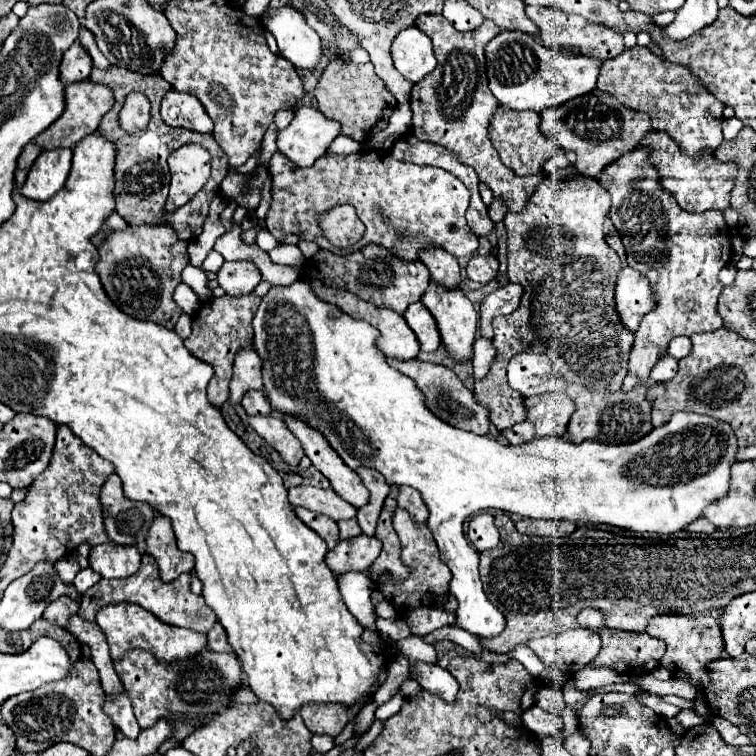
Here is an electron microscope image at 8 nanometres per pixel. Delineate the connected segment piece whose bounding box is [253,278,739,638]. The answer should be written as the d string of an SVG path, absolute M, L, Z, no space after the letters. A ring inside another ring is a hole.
M301 278L291 286L273 286L261 298L253 318L253 330L253 346L263 362L265 394L277 414L299 418L321 432L349 468L377 468L391 486L407 484L421 492L431 512L427 526L433 532L441 558L453 572L449 592L459 600L459 608L451 626L463 628L479 638L499 636L505 630L505 616L483 592L479 552L471 548L463 534L467 516L497 508L535 520L581 520L635 532L673 534L697 520L709 504L729 494L731 466L735 464L739 446L737 436L727 422L691 412L675 412L665 426L653 428L641 440L629 444L609 446L595 440L573 444L561 436L545 436L521 446L499 444L491 436L477 436L437 418L425 406L425 394L415 382L387 364L385 354L377 346L379 330L369 322L351 318L335 304L321 300L309 280Z

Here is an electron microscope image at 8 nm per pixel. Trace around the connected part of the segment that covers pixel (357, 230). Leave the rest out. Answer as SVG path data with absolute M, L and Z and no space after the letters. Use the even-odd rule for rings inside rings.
M341 204L335 206L333 210L325 212L321 218L321 228L325 232L325 236L329 238L329 242L333 242L335 246L347 248L351 244L355 244L361 236L363 236L363 222L357 218L353 206L349 204Z

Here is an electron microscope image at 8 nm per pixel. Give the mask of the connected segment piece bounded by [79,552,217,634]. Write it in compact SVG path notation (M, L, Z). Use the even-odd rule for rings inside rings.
M143 552L143 556L141 556L141 570L135 576L123 578L123 580L117 580L117 582L111 582L111 580L97 582L93 588L89 588L81 596L79 616L89 620L89 622L95 622L95 616L97 616L97 612L103 606L119 604L119 602L131 602L131 604L139 604L139 606L147 608L149 612L159 616L159 620L163 620L167 624L183 626L183 628L191 628L191 630L207 634L213 628L213 624L217 622L217 618L215 618L213 610L205 604L205 600L191 592L191 588L189 588L191 586L191 578L193 578L193 574L185 572L175 582L163 582L161 576L159 576L155 558L151 554L147 554L147 552Z

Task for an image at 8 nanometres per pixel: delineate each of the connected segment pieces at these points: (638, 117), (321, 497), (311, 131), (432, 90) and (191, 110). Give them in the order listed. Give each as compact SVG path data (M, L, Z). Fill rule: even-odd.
M593 90L565 102L565 106L555 106L553 110L541 112L541 132L547 138L553 138L563 150L573 150L577 154L577 170L581 170L581 174L595 176L609 162L617 160L617 156L633 150L651 130L651 120L647 114L625 108L627 106L623 106L613 94Z
M295 486L289 488L289 502L293 506L303 506L307 510L321 512L335 522L345 520L345 518L355 518L357 508L345 502L335 490L323 490L315 486Z
M301 106L291 124L279 132L277 148L297 166L313 166L337 136L337 122L327 120L311 106Z
M421 14L415 26L431 38L437 56L437 68L421 82L417 82L411 90L413 136L425 142L441 144L459 154L465 164L475 168L479 180L491 188L493 196L507 204L509 212L521 212L547 174L513 174L507 166L501 164L499 154L489 140L489 124L499 102L489 90L485 72L485 46L501 32L501 28L497 28L495 22L483 20L479 28L471 32L459 32L447 22L443 14Z
M169 90L161 104L161 116L169 126L189 128L195 132L211 132L213 130L213 120L205 112L203 104L187 92Z

